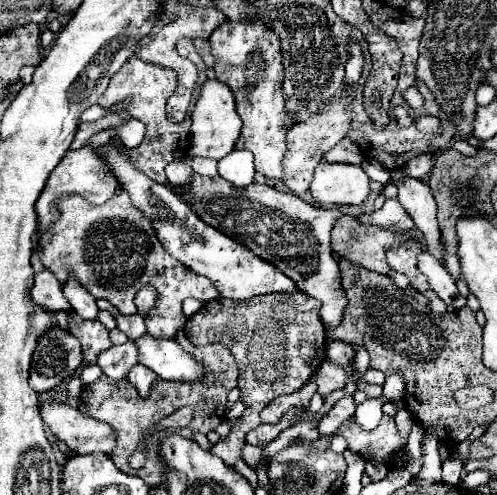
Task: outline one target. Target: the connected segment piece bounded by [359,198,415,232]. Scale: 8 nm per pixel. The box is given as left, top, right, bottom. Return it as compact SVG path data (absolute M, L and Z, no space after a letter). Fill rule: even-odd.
M389 198L381 210L363 214L359 218L359 222L361 222L361 226L381 226L381 228L389 228L395 232L413 232L415 230L411 216L407 216L407 212L403 210L403 206L399 204L397 198Z

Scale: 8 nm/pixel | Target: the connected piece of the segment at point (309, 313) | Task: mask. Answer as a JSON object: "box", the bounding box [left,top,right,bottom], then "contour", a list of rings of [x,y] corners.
{"box":[183,292,327,466],"contour":[[[277,292],[241,302],[217,298],[203,304],[195,316],[187,318],[183,330],[195,346],[223,344],[229,352],[233,352],[239,368],[239,390],[245,410],[239,418],[239,424],[233,426],[231,432],[211,448],[211,452],[223,458],[225,464],[233,466],[241,456],[247,432],[261,424],[259,412],[273,398],[295,392],[307,384],[307,380],[325,360],[327,334],[323,336],[325,326],[321,324],[319,308],[319,300],[303,292]]]}

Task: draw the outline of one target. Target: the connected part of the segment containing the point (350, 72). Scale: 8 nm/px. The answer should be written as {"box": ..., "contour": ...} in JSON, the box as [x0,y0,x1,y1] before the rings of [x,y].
{"box":[345,44,363,84],"contour":[[[351,44],[349,46],[349,54],[351,54],[351,58],[349,58],[349,62],[347,62],[347,66],[345,66],[345,70],[347,70],[347,84],[357,84],[357,80],[359,80],[359,76],[361,76],[361,68],[363,68],[363,52],[361,52],[361,46],[359,44]]]}

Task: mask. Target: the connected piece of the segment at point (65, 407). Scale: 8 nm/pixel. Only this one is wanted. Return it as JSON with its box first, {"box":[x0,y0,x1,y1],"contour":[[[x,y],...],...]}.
{"box":[41,398,117,454],"contour":[[[47,398],[41,404],[41,418],[51,428],[51,432],[77,454],[87,452],[109,454],[117,444],[113,428],[107,428],[105,422],[83,416],[77,408],[65,402]]]}

